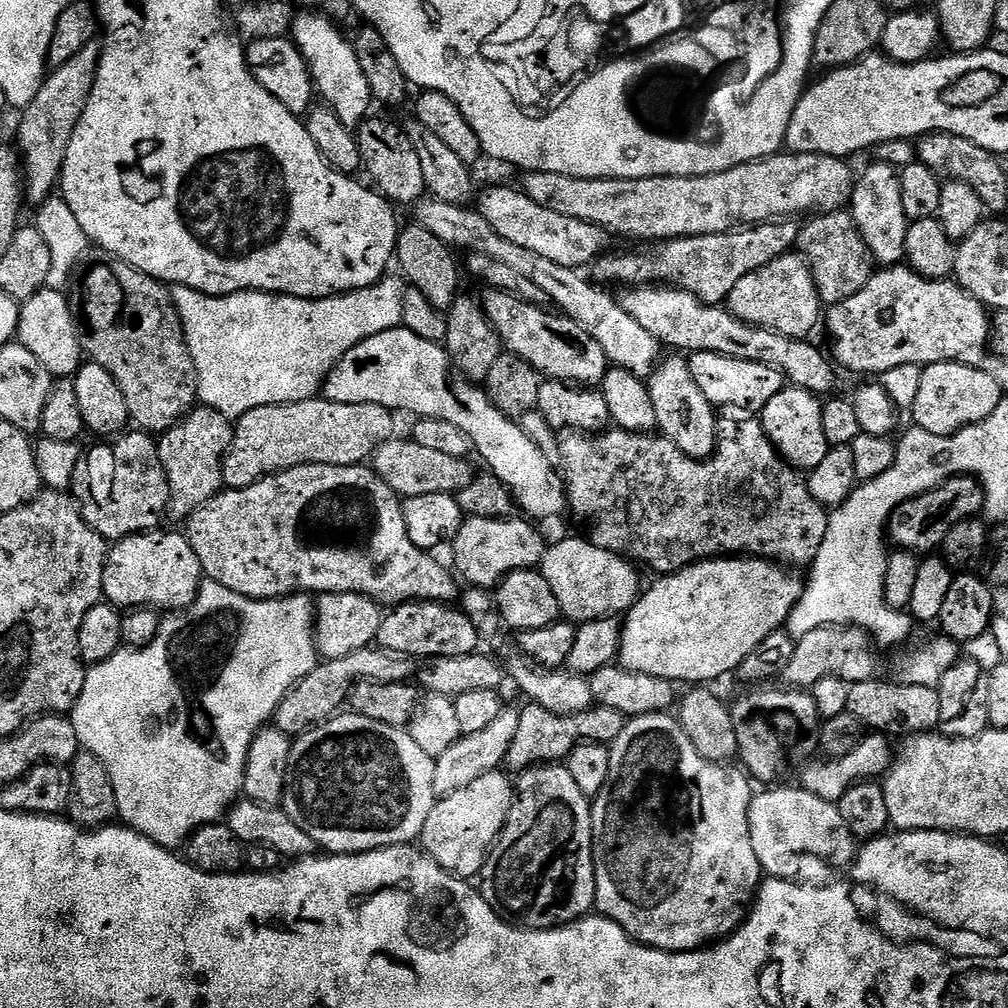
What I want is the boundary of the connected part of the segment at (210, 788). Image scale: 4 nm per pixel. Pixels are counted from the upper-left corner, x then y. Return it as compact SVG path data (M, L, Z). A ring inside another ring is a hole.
M208 580L201 583L200 592L192 605L179 614L168 614L161 619L154 642L150 642L145 648L121 647L120 651L106 662L91 665L87 669L82 694L70 713L70 719L81 749L94 754L94 758L98 758L98 762L106 766L106 774L110 774L116 799L115 811L120 811L120 816L124 819L121 821L127 827L154 841L159 848L176 850L180 843L181 847L197 830L204 830L207 824L214 823L219 816L221 819L236 803L244 791L244 771L252 749L252 739L275 717L276 708L282 702L282 698L286 698L289 690L302 678L306 678L306 674L313 672L318 663L314 639L314 604L308 600L311 599L304 594L286 596L278 600L251 600L239 596L234 590L226 590L226 586L218 582Z

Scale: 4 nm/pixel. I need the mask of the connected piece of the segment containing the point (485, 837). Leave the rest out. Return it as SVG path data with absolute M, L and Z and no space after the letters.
M500 770L482 773L464 789L439 797L435 801L437 804L427 809L426 826L422 826L418 844L424 855L447 872L449 877L461 876L468 880L483 873L488 853L504 828L514 799L514 784L507 778Z

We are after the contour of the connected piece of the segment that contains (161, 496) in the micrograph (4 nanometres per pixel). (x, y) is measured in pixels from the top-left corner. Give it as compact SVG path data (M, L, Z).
M128 430L111 442L97 444L100 445L90 449L85 460L83 457L77 463L72 475L70 492L80 510L81 518L106 542L125 540L128 536L138 535L139 532L159 529L160 515L163 517L168 510L168 479L160 465L157 441L143 430Z

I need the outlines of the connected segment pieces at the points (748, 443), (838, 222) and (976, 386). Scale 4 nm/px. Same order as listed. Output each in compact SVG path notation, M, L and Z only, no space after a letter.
M748 418L748 421L737 430L736 437L733 440L721 439L716 450L706 460L691 460L689 456L682 454L682 450L678 450L660 434L641 434L623 430L611 431L604 432L601 436L592 436L596 434L568 434L572 436L566 437L560 444L560 464L564 467L562 479L567 507L570 512L572 508L573 514L582 523L588 524L589 530L592 531L590 540L597 547L604 548L607 552L615 552L616 555L625 557L637 565L645 564L646 567L653 568L656 574L680 572L702 560L717 558L759 558L775 562L780 566L791 566L793 569L807 569L814 562L814 558L818 554L818 546L822 546L822 538L826 538L829 513L809 495L807 483L803 479L796 480L793 484L779 484L768 473L785 471L786 465L780 459L780 453L764 435L764 427L760 425L759 419Z
M848 210L828 212L817 215L808 222L808 225L805 223L801 227L795 251L803 257L812 272L821 305L831 306L838 302L846 302L846 298L858 294L858 290L866 286L870 275L868 249L860 239L860 233L852 221L852 213Z
M954 360L945 364L929 364L922 371L922 382L918 385L918 394L910 409L911 423L934 436L952 436L955 432L990 418L1001 399L998 382L981 368Z

